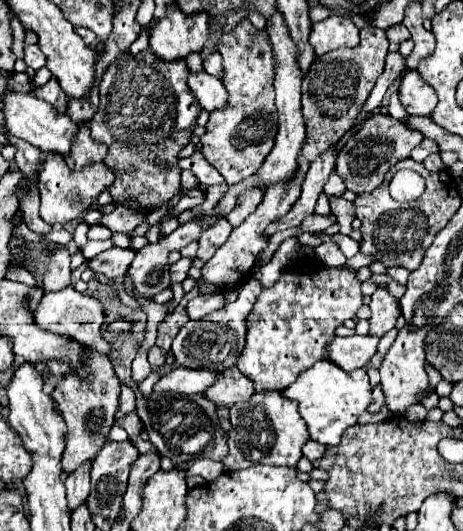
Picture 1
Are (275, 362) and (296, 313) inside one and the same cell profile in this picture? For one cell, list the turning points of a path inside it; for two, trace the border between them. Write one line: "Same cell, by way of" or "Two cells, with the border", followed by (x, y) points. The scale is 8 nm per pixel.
Same cell, by way of (275, 353), (290, 340)

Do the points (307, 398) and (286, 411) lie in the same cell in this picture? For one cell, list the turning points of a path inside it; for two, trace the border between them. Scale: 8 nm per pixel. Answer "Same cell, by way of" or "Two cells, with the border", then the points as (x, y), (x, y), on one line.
Two cells, with the border (281, 391), (282, 396), (287, 401), (295, 401), (298, 412), (306, 423), (310, 439)

